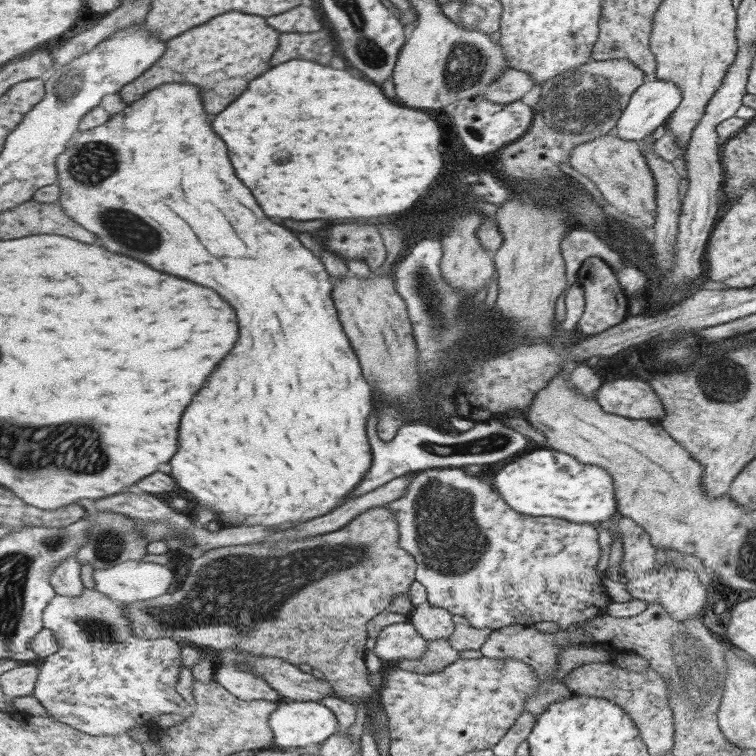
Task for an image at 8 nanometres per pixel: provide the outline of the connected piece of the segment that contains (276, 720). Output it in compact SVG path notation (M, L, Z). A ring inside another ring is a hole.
M281 700L279 709L271 715L271 729L274 731L274 743L282 750L292 747L305 747L309 744L323 744L337 733L341 727L333 710L319 701L297 702Z

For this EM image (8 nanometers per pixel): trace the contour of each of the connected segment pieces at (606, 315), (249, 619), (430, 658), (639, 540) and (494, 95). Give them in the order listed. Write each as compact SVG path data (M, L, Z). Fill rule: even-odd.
M592 257L584 263L578 273L579 284L585 290L586 310L578 329L585 335L599 334L611 327L622 324L628 317L628 295L619 284L619 274L615 274L616 267L610 266L603 258Z
M379 507L369 510L365 514L359 514L350 525L329 534L319 534L319 536L309 536L309 538L297 538L296 540L285 540L271 544L255 543L207 550L199 558L191 560L189 573L177 589L154 599L135 601L125 606L125 614L127 614L127 618L131 618L131 626L134 627L135 635L139 638L169 637L176 641L183 638L189 640L198 649L210 647L218 651L239 650L239 652L243 652L245 650L247 654L283 658L283 660L287 660L287 662L297 666L307 663L314 669L323 672L324 678L333 683L335 696L345 700L346 697L359 697L368 706L370 712L370 709L375 706L375 701L380 701L380 694L370 682L370 673L366 663L367 642L365 640L370 637L368 627L370 621L373 621L374 617L381 614L393 602L395 594L409 592L411 583L415 582L417 569L418 562L416 558L403 549L401 543L399 543L399 519L397 519L397 515L389 507Z
M435 639L428 643L427 652L421 659L403 659L397 662L397 667L417 673L436 673L459 659L459 651L450 645L450 639Z
M623 517L615 522L605 521L598 524L598 528L605 528L610 532L612 538L619 533L623 535L623 547L625 547L625 558L623 558L622 581L627 582L649 573L657 565L657 547L651 541L651 535L647 533L635 520Z
M507 68L499 80L495 80L491 86L487 86L480 96L497 104L509 104L521 100L525 94L529 94L535 88L535 79L527 71Z

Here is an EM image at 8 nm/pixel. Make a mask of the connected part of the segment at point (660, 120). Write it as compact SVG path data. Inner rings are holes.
M647 80L631 97L616 126L617 134L640 144L659 126L671 118L671 112L681 100L681 92L673 82Z

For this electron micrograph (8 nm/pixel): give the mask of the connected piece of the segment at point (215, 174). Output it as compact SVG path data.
M171 82L161 85L145 94L141 100L127 104L123 111L110 116L104 125L78 132L73 143L65 148L65 152L57 158L59 169L60 196L57 202L63 205L65 213L74 218L79 224L83 224L87 230L101 234L103 244L119 254L127 254L131 258L139 258L147 262L149 266L155 266L157 270L177 274L181 278L189 278L201 286L209 286L219 290L233 306L237 306L239 324L241 324L241 338L231 352L231 356L225 358L223 366L211 376L205 390L199 392L195 402L187 408L187 414L181 422L181 448L175 460L171 462L172 476L183 490L189 492L197 502L197 512L207 508L217 512L218 520L224 526L230 527L257 527L263 526L275 529L281 524L307 523L319 516L325 516L339 508L347 496L353 494L355 486L359 486L371 466L374 465L374 451L370 443L368 431L371 415L374 414L374 394L372 386L365 380L365 374L359 364L357 351L347 336L346 328L342 325L338 316L338 307L334 302L334 284L330 272L326 270L323 262L309 252L301 240L291 234L291 230L281 228L279 224L273 224L257 204L251 188L247 188L235 174L233 164L227 156L225 142L213 132L209 124L209 114L203 108L201 102L203 92L195 84L183 84L183 82Z

